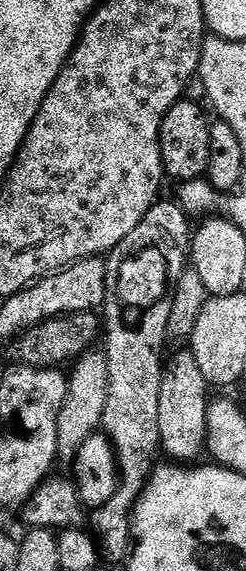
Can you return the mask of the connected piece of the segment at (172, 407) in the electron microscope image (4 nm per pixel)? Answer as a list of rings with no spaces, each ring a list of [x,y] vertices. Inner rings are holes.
[[[191,350],[176,352],[167,357],[162,378],[162,390],[158,390],[158,434],[165,457],[176,462],[196,462],[206,452],[208,438],[208,406],[210,386],[198,370],[198,362]]]

